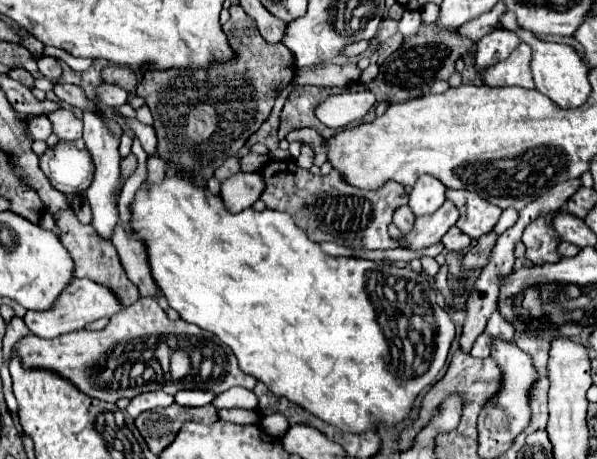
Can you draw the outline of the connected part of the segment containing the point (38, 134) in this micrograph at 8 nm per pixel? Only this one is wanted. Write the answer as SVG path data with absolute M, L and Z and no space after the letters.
M35 117L29 121L29 133L35 141L45 141L51 135L51 123L47 117Z

